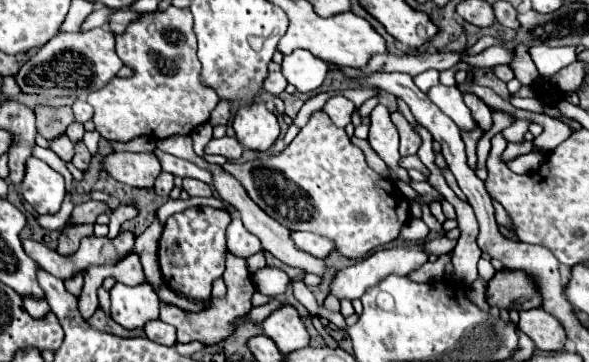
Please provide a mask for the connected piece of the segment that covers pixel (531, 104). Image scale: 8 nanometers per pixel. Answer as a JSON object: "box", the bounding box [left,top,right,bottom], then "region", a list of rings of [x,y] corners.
{"box":[509,96,543,113],"region":[[[509,96],[509,102],[518,109],[543,113],[543,106],[537,98],[519,98],[517,96]]]}

